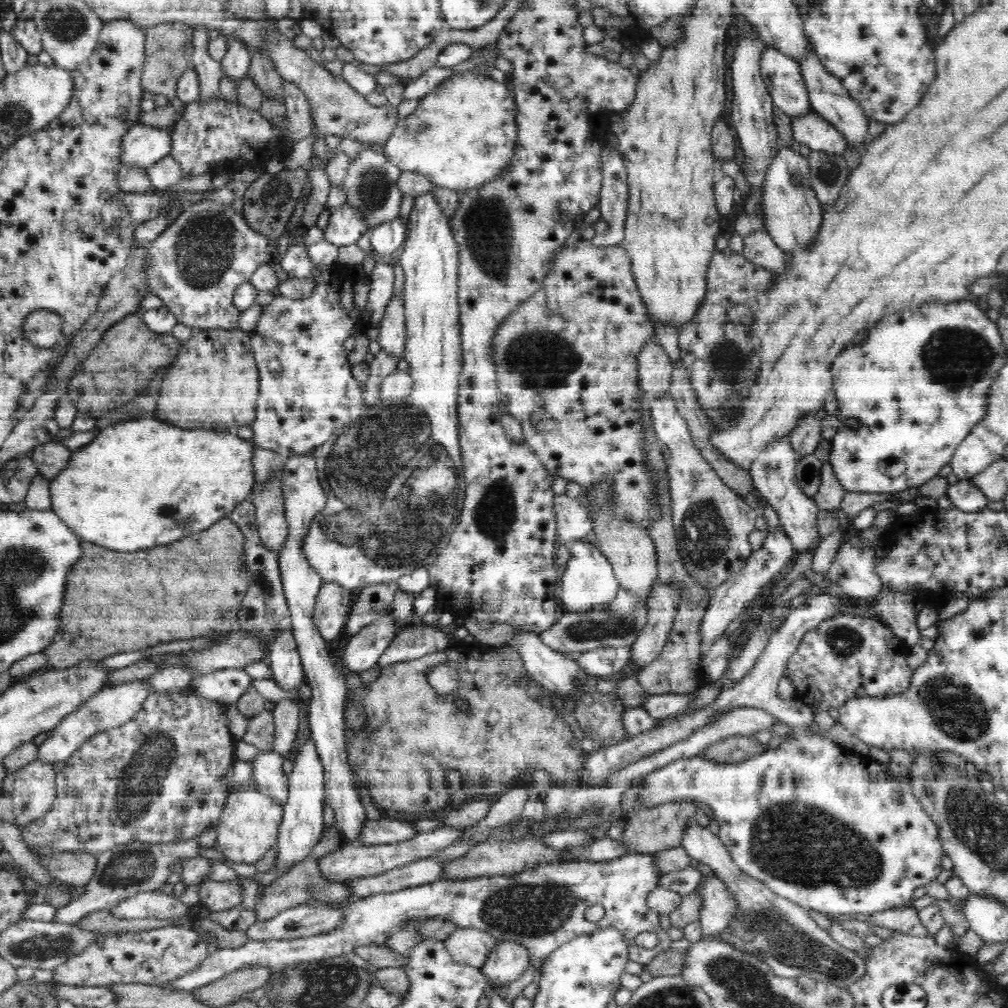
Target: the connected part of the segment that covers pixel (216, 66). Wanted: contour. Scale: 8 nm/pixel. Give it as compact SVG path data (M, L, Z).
M194 26L194 50L191 56L193 71L198 75L199 80L199 99L208 101L214 100L219 96L220 78L223 70L221 62L212 58L209 53L209 40L205 26Z

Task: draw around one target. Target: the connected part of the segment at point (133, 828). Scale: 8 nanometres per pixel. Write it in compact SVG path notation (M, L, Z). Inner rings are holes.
M190 688L170 690L166 693L152 693L148 700L142 704L142 710L136 713L134 718L128 723L112 728L89 740L86 740L80 748L70 756L65 762L65 770L62 775L55 778L57 793L55 801L51 804L50 810L26 826L23 834L24 843L29 848L36 848L41 856L52 856L54 852L86 851L96 855L106 852L120 844L130 842L142 842L146 844L176 844L182 840L196 839L207 829L220 826L222 811L225 810L225 804L229 798L230 792L234 790L229 787L229 781L225 779L229 775L229 770L237 762L234 757L234 745L236 740L229 730L229 708L218 702L200 697L194 694Z

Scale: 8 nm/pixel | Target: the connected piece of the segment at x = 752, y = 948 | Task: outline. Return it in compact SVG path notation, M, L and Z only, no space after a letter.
M694 822L694 824L690 824L690 826L686 828L685 835L682 836L681 846L684 847L684 849L686 849L686 852L688 855L690 855L690 858L695 858L702 864L707 864L708 866L710 866L710 868L712 868L712 870L718 876L718 879L722 880L722 883L726 883L726 891L730 891L730 898L734 899L735 902L734 916L730 916L730 922L726 924L726 928L723 928L722 932L717 933L716 938L722 941L726 941L726 943L730 943L731 945L734 945L734 948L738 948L740 949L740 951L748 951L748 954L750 956L754 955L756 956L756 959L762 960L762 962L768 964L768 967L771 969L772 972L774 972L774 975L782 976L783 978L788 979L800 979L804 977L810 979L814 978L816 980L820 980L830 985L848 988L850 984L858 982L858 980L862 979L866 975L866 961L860 958L860 956L858 956L856 951L850 950L849 948L842 946L841 944L838 944L830 936L828 930L826 931L820 928L819 925L816 925L816 922L812 919L812 917L810 917L810 915L808 915L808 909L800 906L799 904L796 904L795 902L792 902L791 900L788 900L787 898L784 898L783 896L780 896L779 894L776 894L773 890L770 890L770 888L768 888L763 882L760 882L759 880L756 880L755 878L748 876L731 859L730 853L726 850L726 846L724 846L722 840L718 836L716 836L716 834L712 834L712 832L709 830L708 827L700 826L700 824L697 824L697 822Z

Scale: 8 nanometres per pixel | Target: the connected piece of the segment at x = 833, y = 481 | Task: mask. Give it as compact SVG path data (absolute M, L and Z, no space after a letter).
M824 463L820 471L820 488L813 498L819 510L826 510L836 517L846 492L834 474L832 465Z

